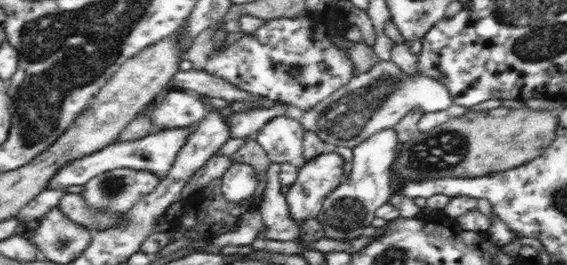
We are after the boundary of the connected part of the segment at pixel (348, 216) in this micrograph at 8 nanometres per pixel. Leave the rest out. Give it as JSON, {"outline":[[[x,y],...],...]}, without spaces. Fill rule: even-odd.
{"outline":[[[389,128],[381,132],[374,133],[369,139],[363,140],[357,148],[353,148],[353,170],[347,179],[342,179],[340,185],[323,201],[322,211],[316,218],[325,230],[324,237],[336,240],[351,240],[360,237],[366,227],[371,226],[376,218],[375,212],[384,204],[389,202],[393,195],[394,179],[392,166],[398,157],[400,142],[397,140],[395,128]]]}

